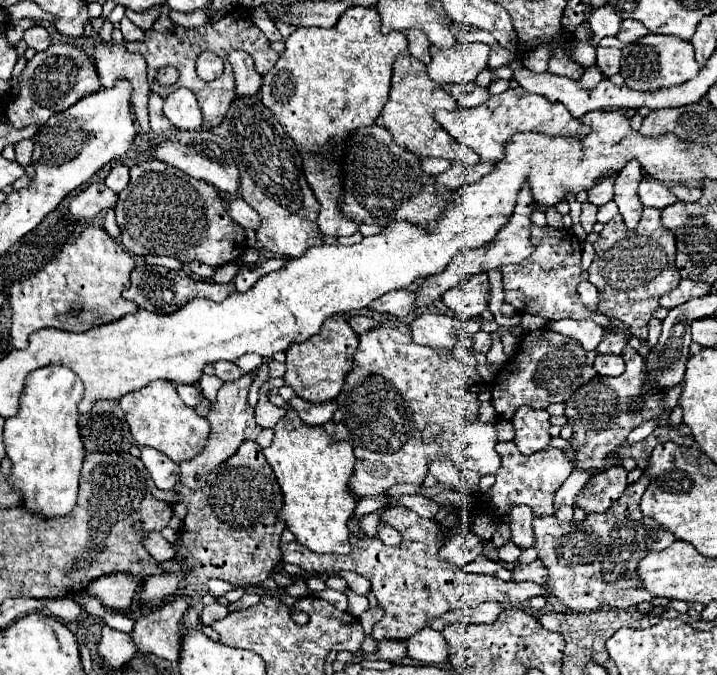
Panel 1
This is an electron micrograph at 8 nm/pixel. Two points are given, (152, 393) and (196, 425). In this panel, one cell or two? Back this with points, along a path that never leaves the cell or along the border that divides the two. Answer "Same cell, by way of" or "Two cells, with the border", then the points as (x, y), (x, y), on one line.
Same cell, by way of (153, 392), (167, 405)

